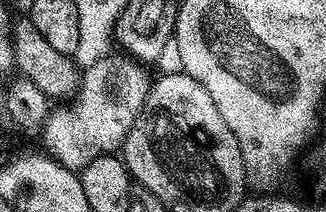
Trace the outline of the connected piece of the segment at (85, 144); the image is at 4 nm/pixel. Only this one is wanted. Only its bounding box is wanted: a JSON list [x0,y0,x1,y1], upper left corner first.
[41,52,151,171]

